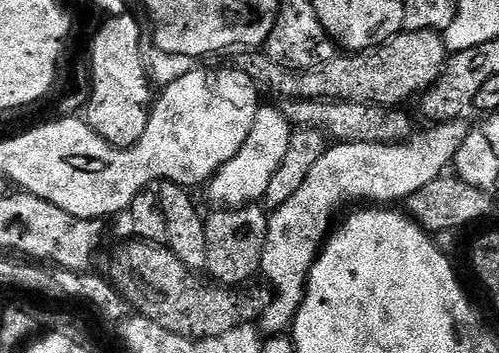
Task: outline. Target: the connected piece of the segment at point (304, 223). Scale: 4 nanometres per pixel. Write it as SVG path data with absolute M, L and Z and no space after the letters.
M463 120L441 122L406 141L340 142L324 149L297 192L268 215L260 275L273 288L275 298L268 299L257 320L262 335L281 336L294 325L296 313L304 302L311 266L330 233L331 218L347 204L351 206L360 203L359 200L367 200L369 204L391 204L394 198L406 200L413 192L425 188L427 182L444 177L467 135L469 126L465 123Z

